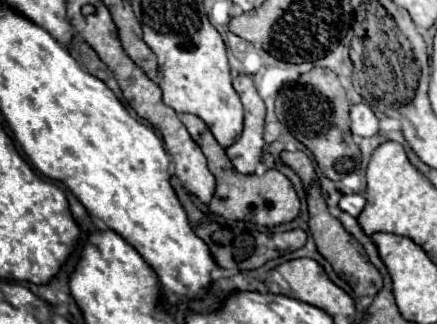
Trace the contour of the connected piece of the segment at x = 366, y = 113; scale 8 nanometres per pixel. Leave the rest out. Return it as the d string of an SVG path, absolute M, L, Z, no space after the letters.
M355 104L351 108L351 134L358 147L363 138L371 138L365 136L373 136L377 134L377 130L379 130L379 120L373 114L373 110L367 104Z

